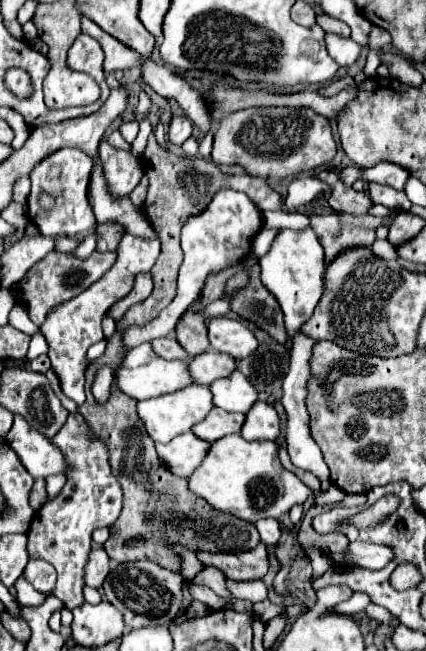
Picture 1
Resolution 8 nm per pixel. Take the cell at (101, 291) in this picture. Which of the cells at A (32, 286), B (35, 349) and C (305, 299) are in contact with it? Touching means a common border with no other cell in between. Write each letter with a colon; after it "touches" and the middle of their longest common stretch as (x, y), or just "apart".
A: touches (80, 292)
B: touches (46, 340)
C: apart

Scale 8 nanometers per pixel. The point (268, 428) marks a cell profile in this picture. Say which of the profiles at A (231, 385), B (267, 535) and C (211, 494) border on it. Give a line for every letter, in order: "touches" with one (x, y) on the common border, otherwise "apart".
A: touches (251, 407)
B: apart
C: touches (257, 439)

